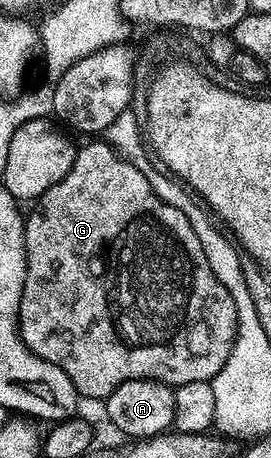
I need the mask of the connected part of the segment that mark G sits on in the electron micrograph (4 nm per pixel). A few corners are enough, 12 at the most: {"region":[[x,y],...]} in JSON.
{"region":[[110,142],[34,203],[19,335],[80,399],[210,382],[237,308]]}

